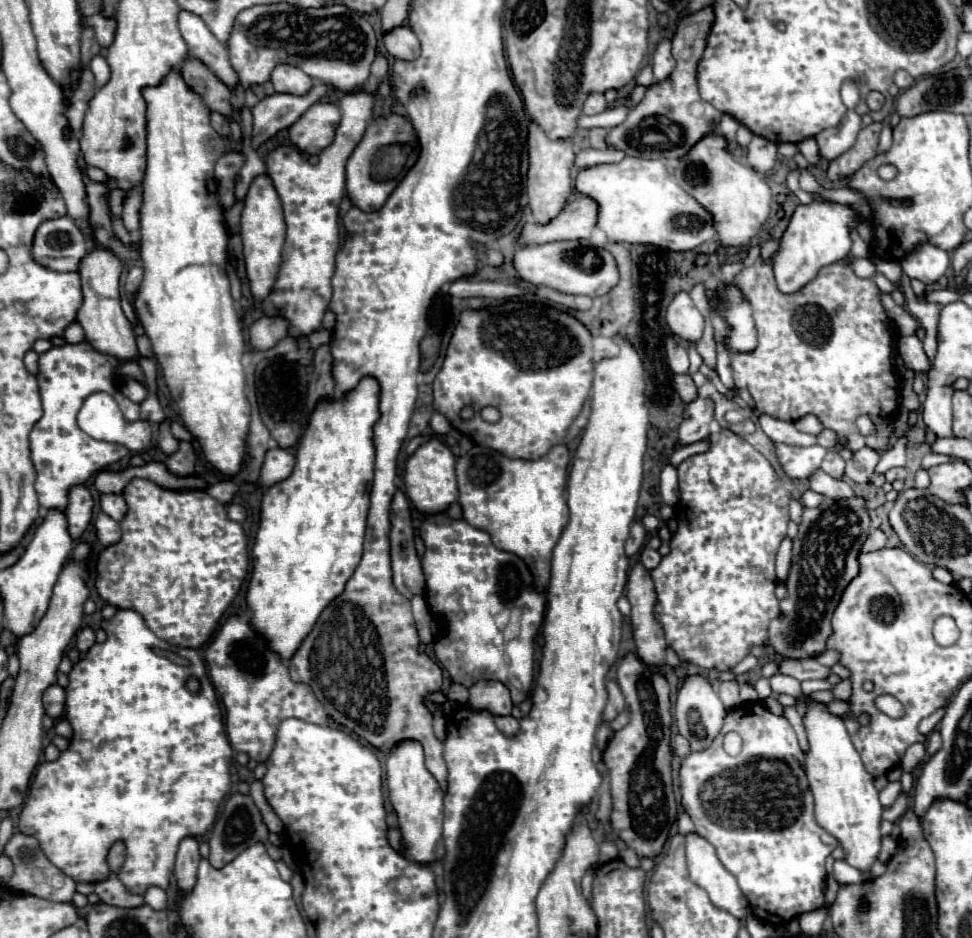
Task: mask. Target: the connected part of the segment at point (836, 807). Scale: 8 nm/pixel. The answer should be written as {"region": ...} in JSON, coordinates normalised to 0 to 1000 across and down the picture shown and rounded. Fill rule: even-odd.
{"region":[[[829,744],[829,751],[831,759],[827,763],[827,774],[833,791],[833,802],[829,804],[829,827],[840,855],[840,876],[868,904],[868,917],[885,930],[891,930],[901,919],[907,898],[907,859],[903,855],[903,842],[899,840],[866,765],[854,761],[850,751],[835,748],[833,744]]]}

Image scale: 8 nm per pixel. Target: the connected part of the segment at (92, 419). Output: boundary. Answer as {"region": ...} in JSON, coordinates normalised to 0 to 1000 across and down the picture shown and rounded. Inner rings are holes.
{"region":[[[109,418],[93,420],[82,439],[80,454],[95,467],[130,475],[134,482],[144,482],[154,471],[154,452],[148,448],[130,450],[119,426]]]}

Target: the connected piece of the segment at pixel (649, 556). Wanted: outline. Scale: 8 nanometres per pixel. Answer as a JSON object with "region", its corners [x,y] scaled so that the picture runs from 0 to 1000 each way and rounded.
{"region":[[[665,582],[665,584],[660,586],[660,591],[658,591],[658,599],[660,599],[667,608],[675,606],[675,603],[679,601],[679,597],[681,597],[681,593],[679,593],[675,586],[671,586],[669,582]]]}

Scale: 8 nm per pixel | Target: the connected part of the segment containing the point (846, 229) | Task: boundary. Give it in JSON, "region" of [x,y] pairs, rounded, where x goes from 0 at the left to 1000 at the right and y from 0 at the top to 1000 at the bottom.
{"region":[[[835,215],[831,220],[821,220],[802,254],[800,267],[794,271],[800,309],[805,313],[817,313],[840,296],[844,286],[868,277],[877,264],[874,245],[881,241],[881,232],[883,228],[874,220],[862,215]]]}

